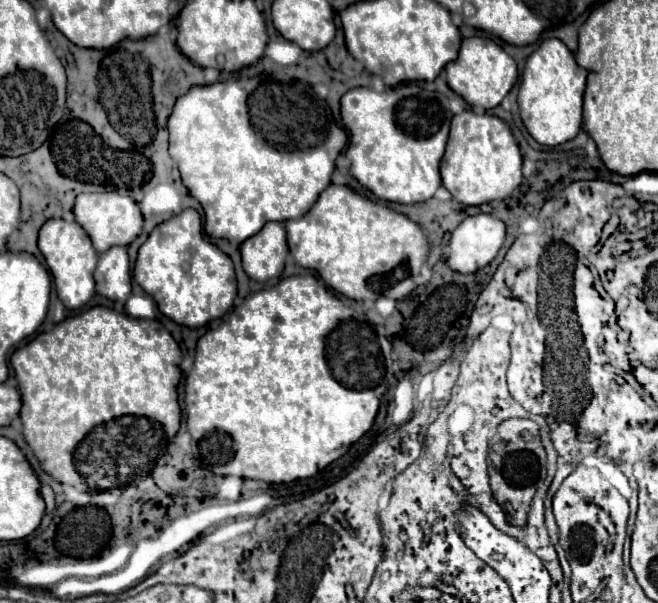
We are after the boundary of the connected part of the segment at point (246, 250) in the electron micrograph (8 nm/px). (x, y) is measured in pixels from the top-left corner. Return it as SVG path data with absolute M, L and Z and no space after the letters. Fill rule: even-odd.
M268 222L256 236L242 244L242 266L252 280L266 282L280 276L288 254L286 230L282 222Z

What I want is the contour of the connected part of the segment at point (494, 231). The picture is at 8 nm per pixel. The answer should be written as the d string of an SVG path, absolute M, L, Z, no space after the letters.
M492 214L468 216L450 238L448 266L456 272L476 272L490 264L506 238L506 226Z

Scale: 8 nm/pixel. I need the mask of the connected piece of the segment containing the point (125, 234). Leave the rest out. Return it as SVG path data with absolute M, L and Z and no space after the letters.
M120 192L102 194L78 194L74 204L76 222L88 232L96 252L106 252L112 246L128 246L142 232L142 212L138 204Z

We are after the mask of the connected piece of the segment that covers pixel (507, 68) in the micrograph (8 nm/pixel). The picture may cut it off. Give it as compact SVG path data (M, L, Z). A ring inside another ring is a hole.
M472 36L462 40L462 48L456 60L446 66L448 86L460 94L472 108L490 110L496 108L502 98L512 90L518 80L518 68L512 56L508 56L492 38Z

